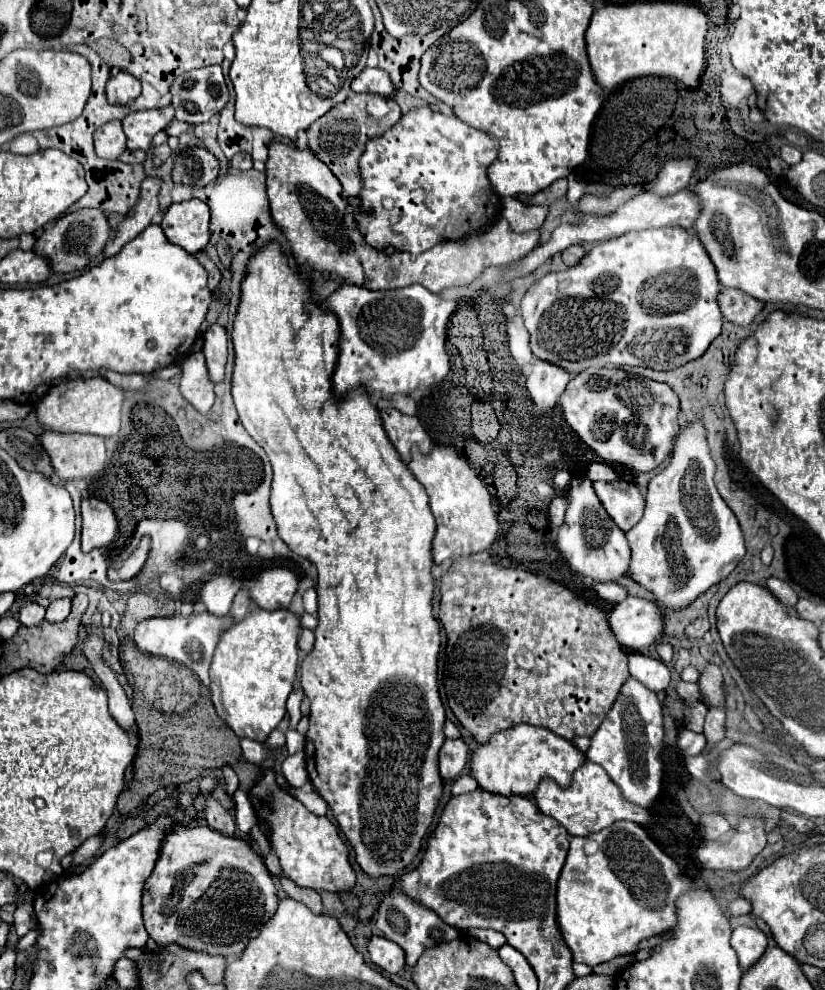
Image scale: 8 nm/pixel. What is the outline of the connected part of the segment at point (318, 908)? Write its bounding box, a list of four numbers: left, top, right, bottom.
[281,873,323,915]

